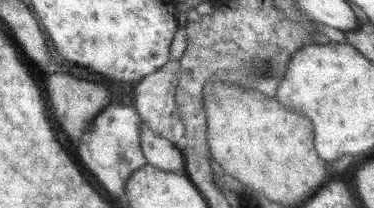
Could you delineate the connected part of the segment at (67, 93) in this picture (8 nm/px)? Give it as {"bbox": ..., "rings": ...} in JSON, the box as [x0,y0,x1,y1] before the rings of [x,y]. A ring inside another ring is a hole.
{"bbox":[46,72,111,142],"rings":[[[55,72],[53,76],[49,76],[46,87],[49,88],[48,95],[51,98],[51,108],[53,115],[55,115],[55,120],[61,124],[63,132],[69,138],[73,138],[75,142],[81,140],[81,136],[90,128],[95,118],[107,108],[107,104],[111,100],[111,92],[105,86],[71,76],[71,74],[65,74],[65,72]]]}

